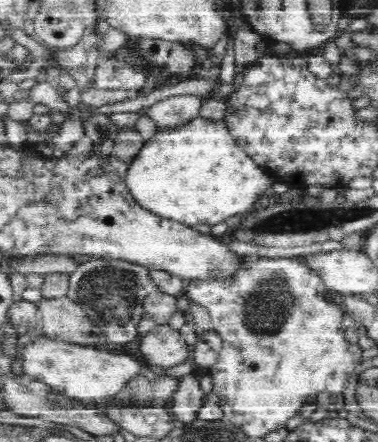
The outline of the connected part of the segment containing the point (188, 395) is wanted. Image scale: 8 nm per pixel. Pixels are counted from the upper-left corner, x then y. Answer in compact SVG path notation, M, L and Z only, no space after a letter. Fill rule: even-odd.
M194 373L184 376L177 393L173 395L171 406L167 407L171 419L184 425L193 424L199 419L205 396Z

